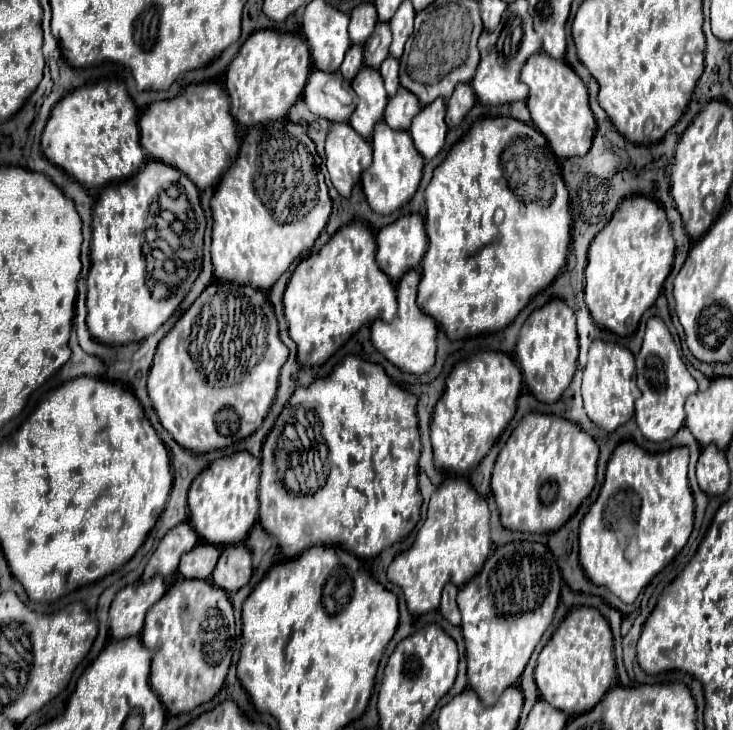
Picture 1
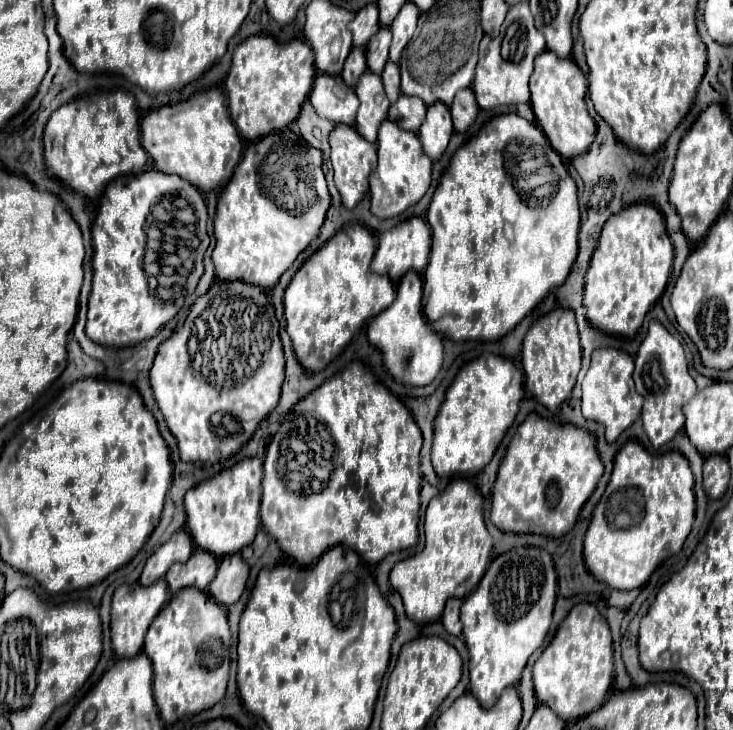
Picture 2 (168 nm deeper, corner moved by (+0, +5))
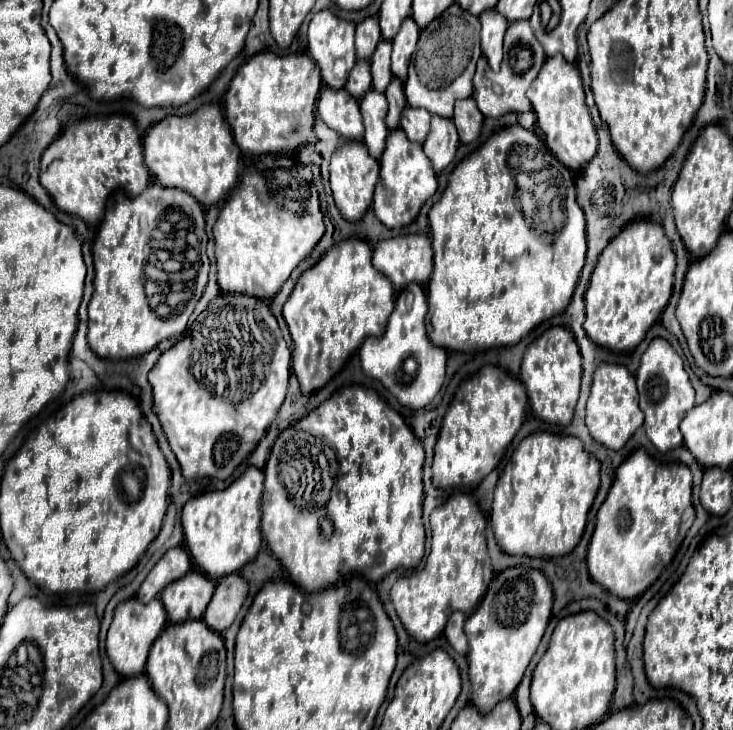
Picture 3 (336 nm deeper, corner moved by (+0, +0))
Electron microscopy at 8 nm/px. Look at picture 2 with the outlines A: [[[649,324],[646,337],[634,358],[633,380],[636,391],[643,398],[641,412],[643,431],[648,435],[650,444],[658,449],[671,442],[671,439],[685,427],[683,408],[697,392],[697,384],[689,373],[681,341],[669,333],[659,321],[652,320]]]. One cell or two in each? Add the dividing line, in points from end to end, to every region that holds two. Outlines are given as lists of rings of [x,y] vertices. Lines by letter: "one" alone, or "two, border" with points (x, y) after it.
A: one

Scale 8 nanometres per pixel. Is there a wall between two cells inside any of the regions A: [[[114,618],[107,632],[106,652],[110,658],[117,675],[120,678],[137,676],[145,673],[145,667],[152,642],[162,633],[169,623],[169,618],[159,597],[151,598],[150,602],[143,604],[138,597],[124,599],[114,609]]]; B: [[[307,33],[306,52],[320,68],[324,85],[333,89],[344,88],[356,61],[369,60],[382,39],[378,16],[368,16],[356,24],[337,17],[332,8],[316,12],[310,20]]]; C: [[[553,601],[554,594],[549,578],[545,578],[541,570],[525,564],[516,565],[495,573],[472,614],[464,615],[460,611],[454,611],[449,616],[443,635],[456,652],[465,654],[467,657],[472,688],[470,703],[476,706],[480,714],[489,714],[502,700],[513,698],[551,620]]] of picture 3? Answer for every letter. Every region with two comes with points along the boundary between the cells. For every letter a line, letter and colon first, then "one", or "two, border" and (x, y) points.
A: one
B: two, border (356, 24), (354, 26), (353, 44), (357, 59)
C: two, border (467, 615), (462, 627), (467, 639), (468, 649), (466, 654)

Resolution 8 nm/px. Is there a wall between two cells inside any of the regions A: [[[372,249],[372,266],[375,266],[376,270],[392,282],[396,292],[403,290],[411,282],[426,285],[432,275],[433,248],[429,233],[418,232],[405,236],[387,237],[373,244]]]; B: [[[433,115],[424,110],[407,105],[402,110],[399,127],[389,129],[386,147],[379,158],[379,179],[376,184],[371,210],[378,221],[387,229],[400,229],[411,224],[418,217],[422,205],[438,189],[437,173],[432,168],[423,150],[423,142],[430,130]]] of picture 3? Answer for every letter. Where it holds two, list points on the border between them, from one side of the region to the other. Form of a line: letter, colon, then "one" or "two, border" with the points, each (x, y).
A: one
B: two, border (398, 127), (412, 141), (422, 144)

